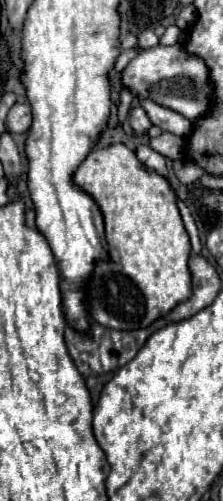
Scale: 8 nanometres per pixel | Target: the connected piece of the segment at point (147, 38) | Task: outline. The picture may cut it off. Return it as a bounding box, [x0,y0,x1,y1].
[138,29,158,49]

